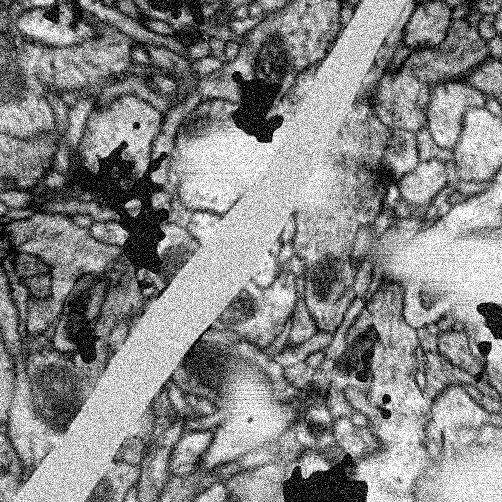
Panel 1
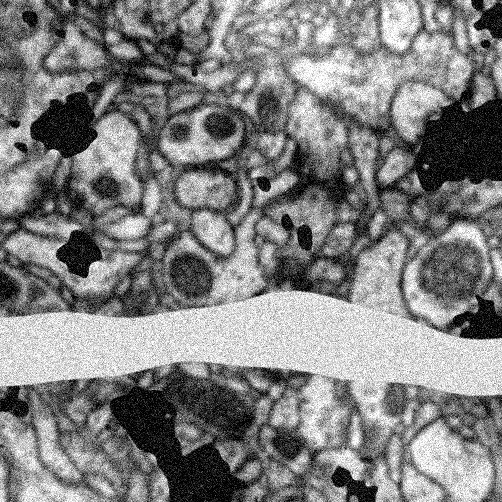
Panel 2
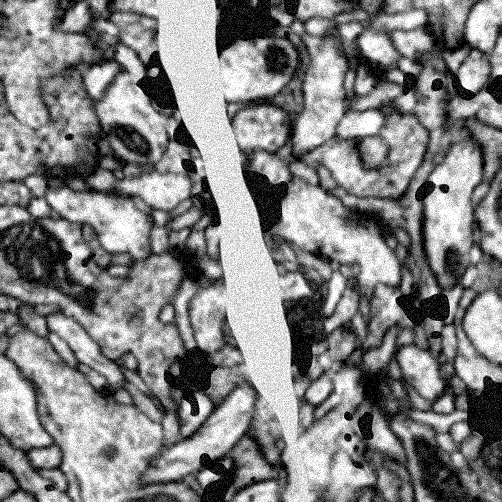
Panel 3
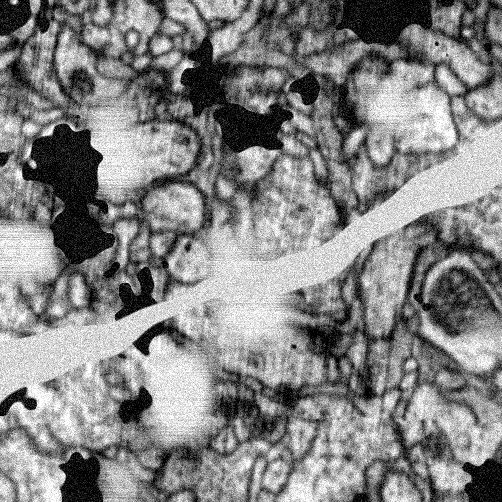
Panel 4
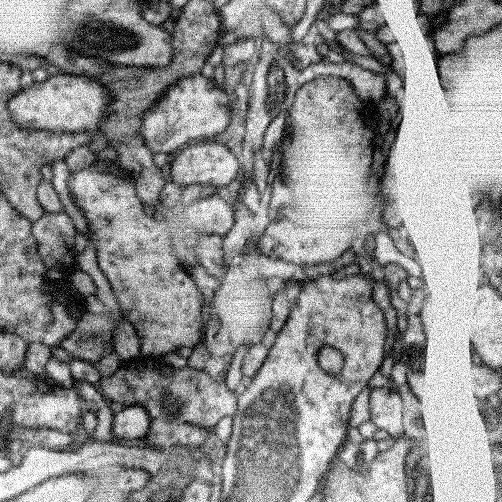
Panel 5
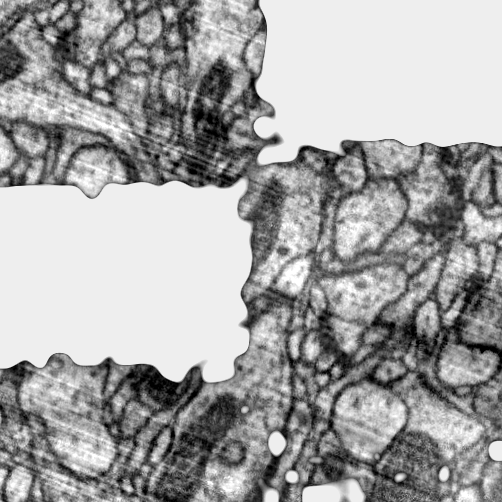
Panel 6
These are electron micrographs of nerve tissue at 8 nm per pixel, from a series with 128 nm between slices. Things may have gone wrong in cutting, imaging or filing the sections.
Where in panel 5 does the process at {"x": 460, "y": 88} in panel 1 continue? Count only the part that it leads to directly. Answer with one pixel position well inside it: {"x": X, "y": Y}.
{"x": 476, "y": 13}

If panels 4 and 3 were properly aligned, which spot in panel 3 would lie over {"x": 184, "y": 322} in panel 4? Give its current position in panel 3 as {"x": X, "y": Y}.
{"x": 274, "y": 249}

